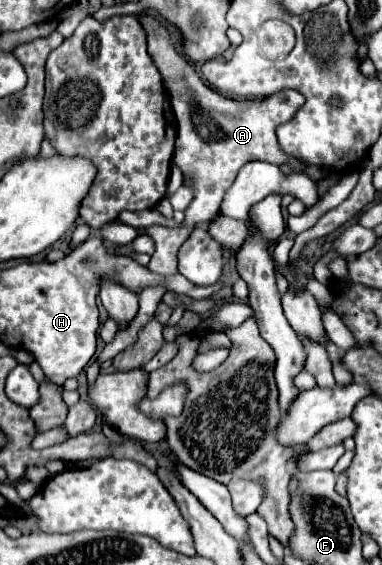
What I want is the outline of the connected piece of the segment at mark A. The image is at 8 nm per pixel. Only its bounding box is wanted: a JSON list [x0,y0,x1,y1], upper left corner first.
[141,16,307,274]

